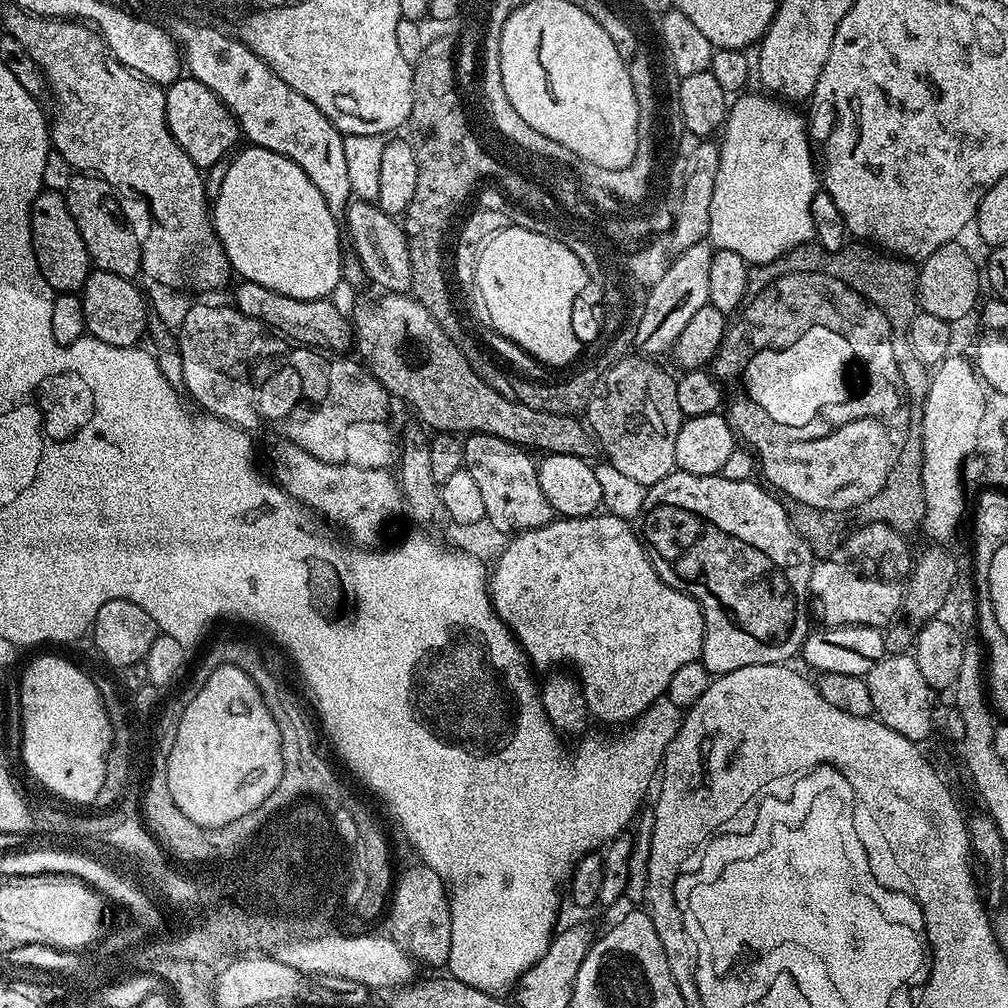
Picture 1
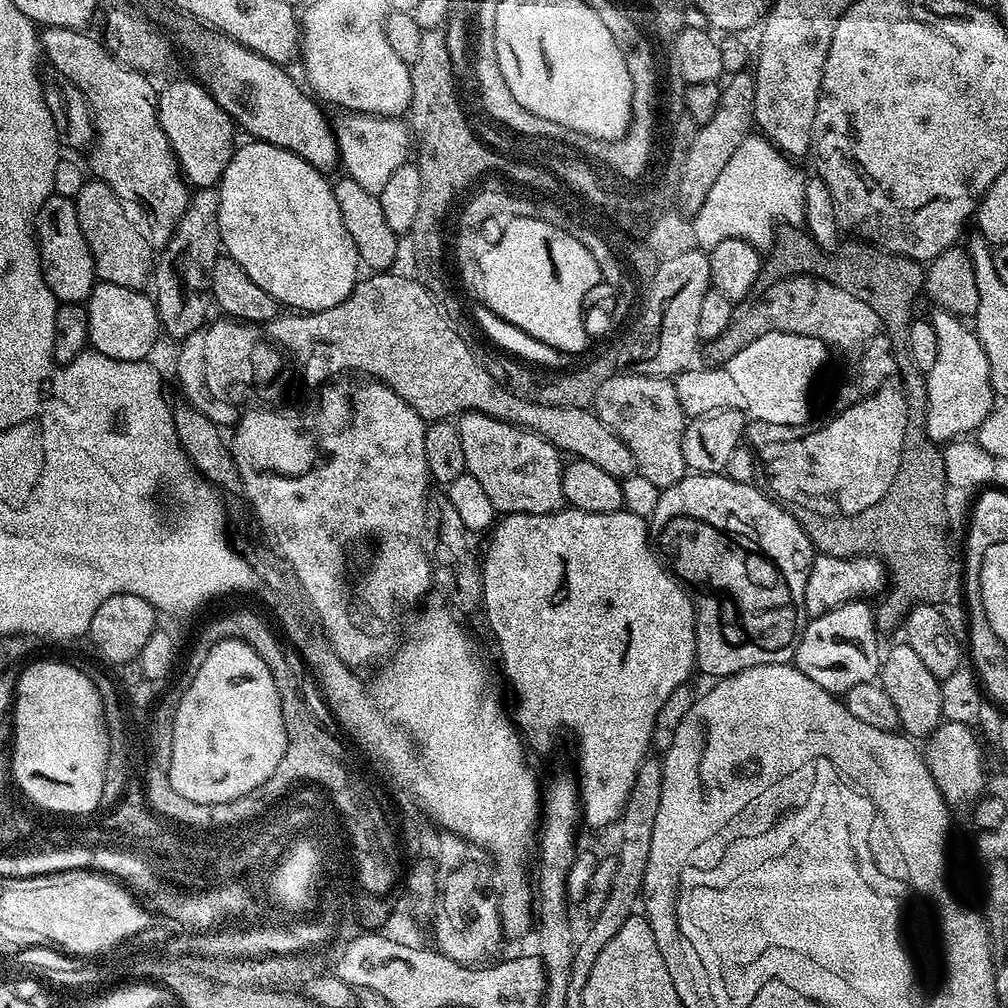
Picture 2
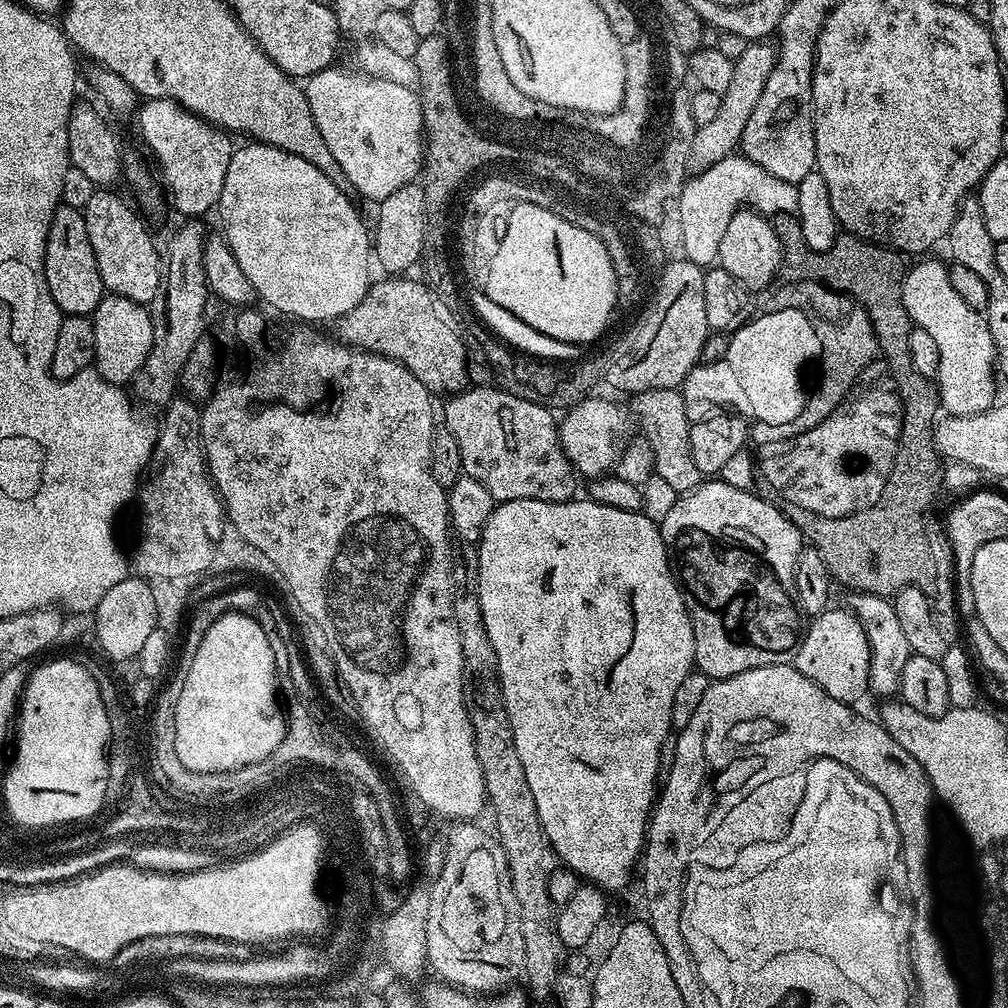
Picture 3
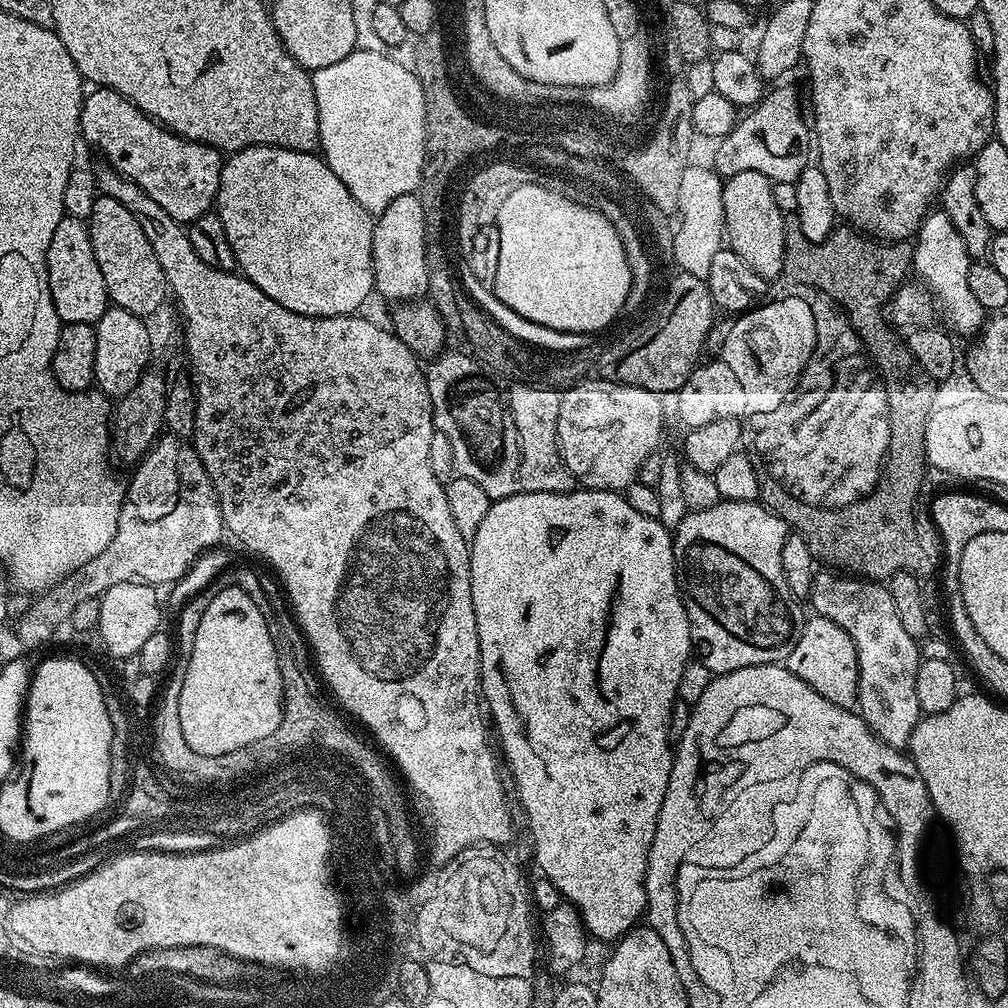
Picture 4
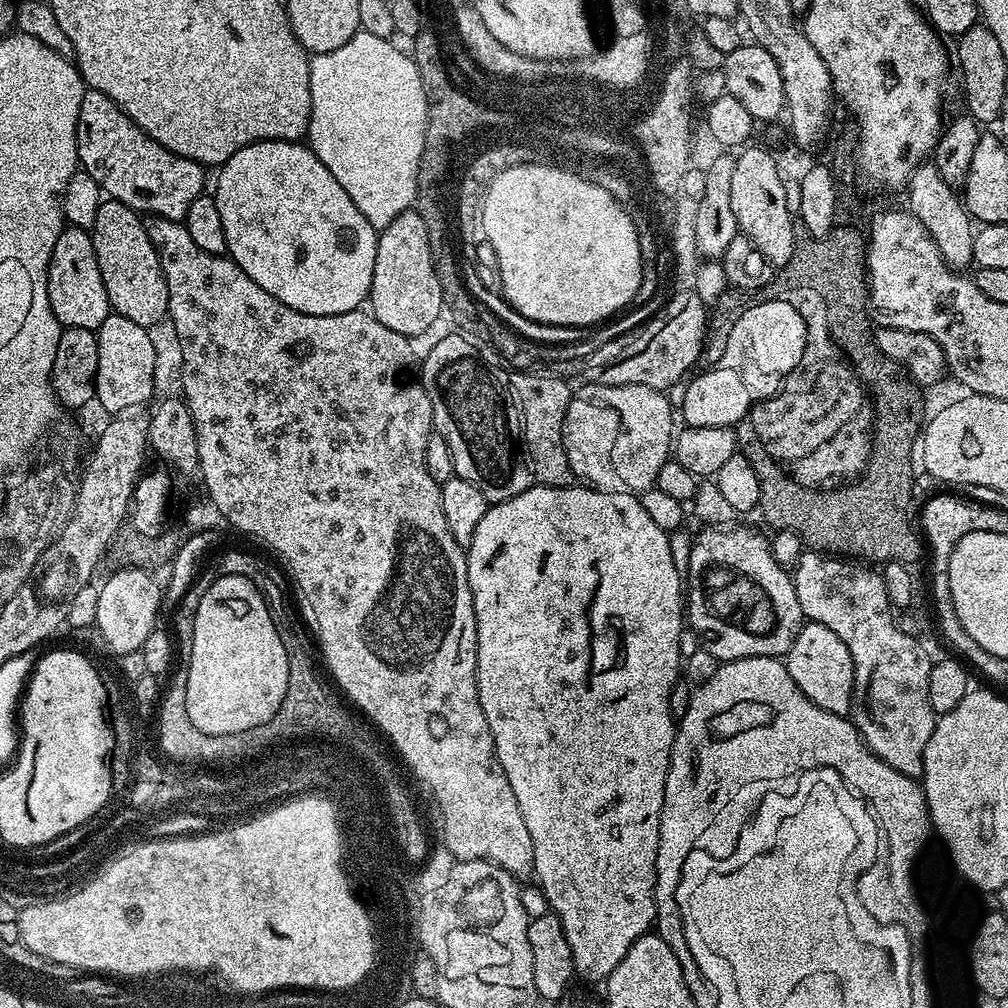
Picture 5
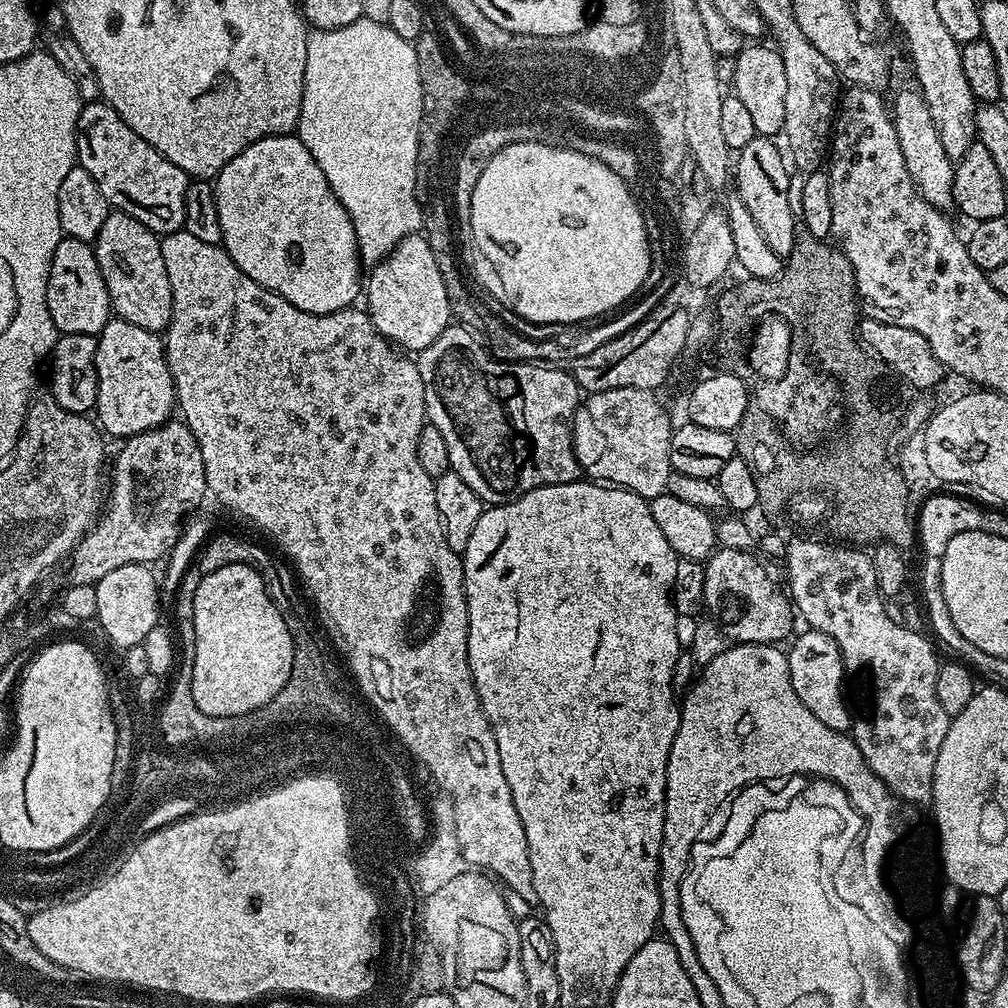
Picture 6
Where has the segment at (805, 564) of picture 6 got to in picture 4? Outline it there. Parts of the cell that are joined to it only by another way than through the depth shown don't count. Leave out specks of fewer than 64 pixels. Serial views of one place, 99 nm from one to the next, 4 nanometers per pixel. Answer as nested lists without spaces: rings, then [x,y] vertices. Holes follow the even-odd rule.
[[[822,571],[812,577],[811,611],[830,618],[830,622],[838,622],[858,650],[858,714],[884,744],[907,749],[910,734],[914,734],[914,726],[922,715],[915,689],[922,661],[921,645],[917,637],[906,634],[902,627],[902,618],[898,618],[898,610],[894,610],[891,587],[852,574]]]

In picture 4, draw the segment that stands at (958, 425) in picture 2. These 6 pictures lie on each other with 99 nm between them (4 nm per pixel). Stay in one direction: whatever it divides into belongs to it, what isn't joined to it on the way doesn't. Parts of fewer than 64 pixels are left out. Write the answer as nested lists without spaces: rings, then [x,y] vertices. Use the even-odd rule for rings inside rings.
[[[943,210],[929,211],[914,237],[911,271],[914,276],[916,272],[915,279],[927,289],[938,308],[940,303],[940,308],[944,311],[943,323],[953,333],[961,332],[964,336],[970,335],[969,337],[979,333],[986,323],[986,309],[970,291],[970,266],[973,262],[973,257],[969,256],[948,215]]]

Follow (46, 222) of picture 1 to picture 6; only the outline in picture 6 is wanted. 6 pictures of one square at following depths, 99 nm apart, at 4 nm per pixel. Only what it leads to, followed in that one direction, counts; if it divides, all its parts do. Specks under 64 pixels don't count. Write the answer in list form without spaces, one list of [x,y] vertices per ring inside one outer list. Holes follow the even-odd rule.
[[[64,236],[54,250],[46,282],[46,306],[57,333],[90,334],[99,337],[113,315],[112,303],[98,270],[95,247],[89,241]]]

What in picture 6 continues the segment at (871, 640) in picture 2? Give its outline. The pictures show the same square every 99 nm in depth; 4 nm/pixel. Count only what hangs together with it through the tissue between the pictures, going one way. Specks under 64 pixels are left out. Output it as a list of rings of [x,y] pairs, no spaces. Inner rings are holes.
[[[804,630],[804,633],[793,642],[792,649],[787,649],[786,655],[788,657],[788,669],[790,670],[790,682],[794,686],[794,694],[798,694],[798,698],[802,698],[802,704],[824,726],[830,726],[835,732],[848,732],[852,727],[854,712],[850,707],[849,701],[848,704],[844,701],[846,673],[844,671],[844,659],[838,650],[838,642],[834,642],[834,638],[830,638],[821,632]]]

